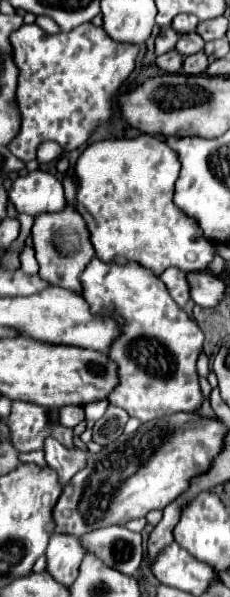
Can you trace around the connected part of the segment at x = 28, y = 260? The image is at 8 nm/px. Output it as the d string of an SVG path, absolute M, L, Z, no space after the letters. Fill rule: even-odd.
M25 245L23 251L21 251L21 271L25 271L27 275L35 275L39 271L37 259L35 259L35 251L29 245Z

